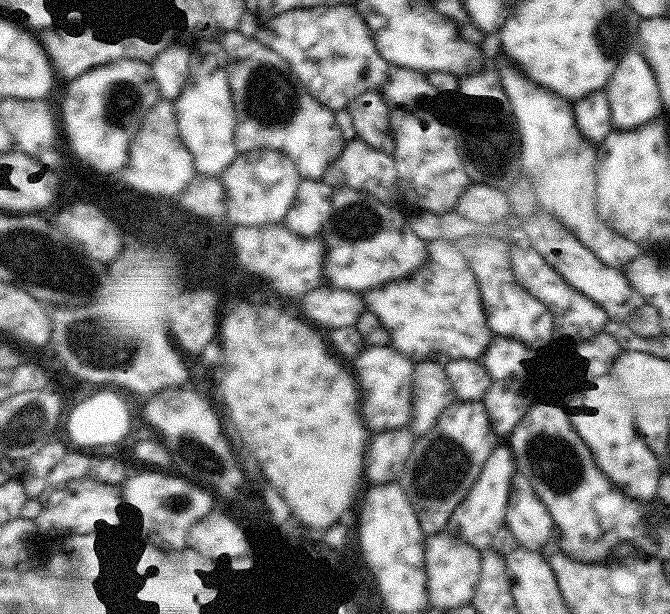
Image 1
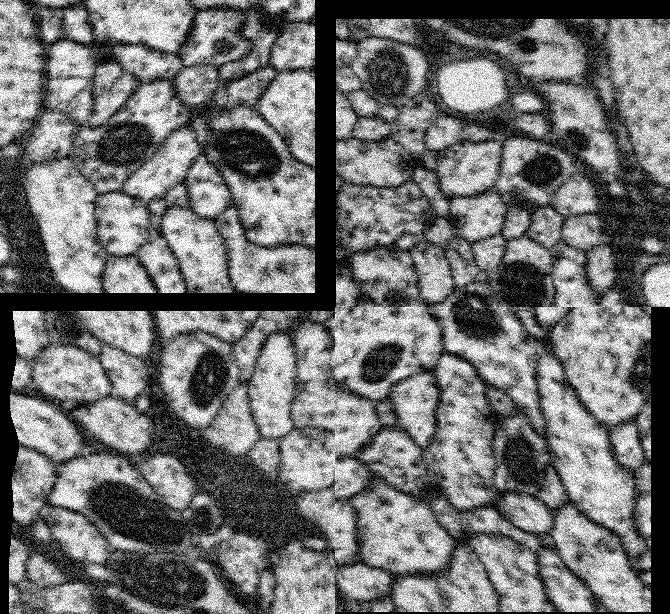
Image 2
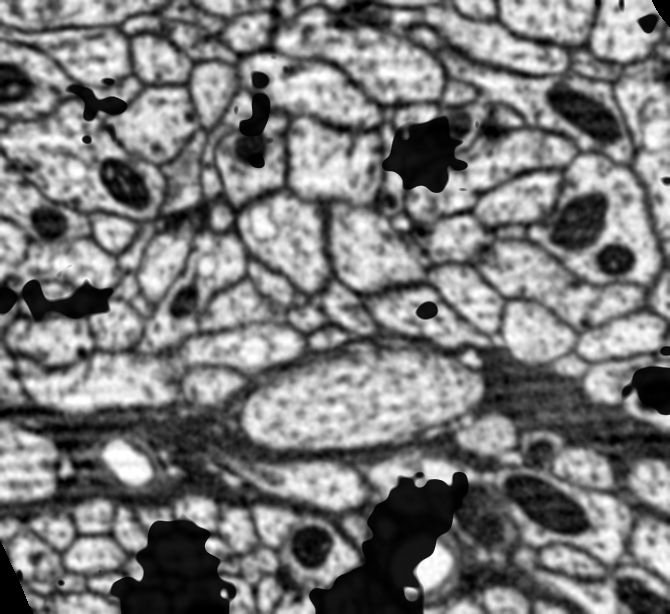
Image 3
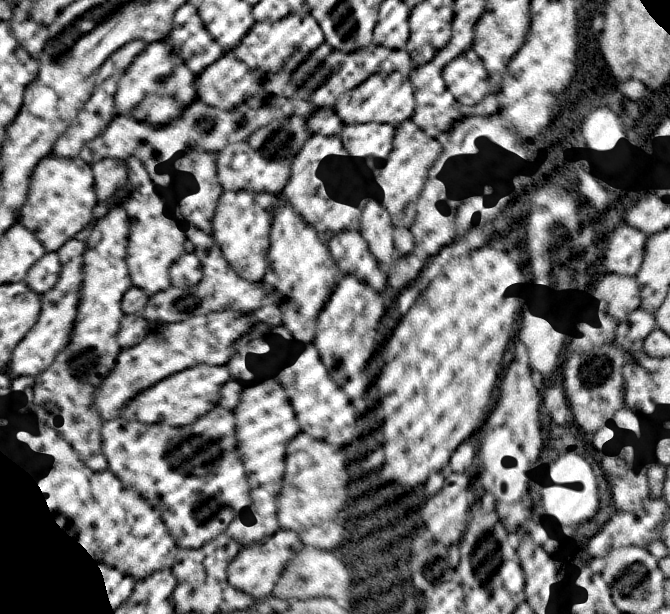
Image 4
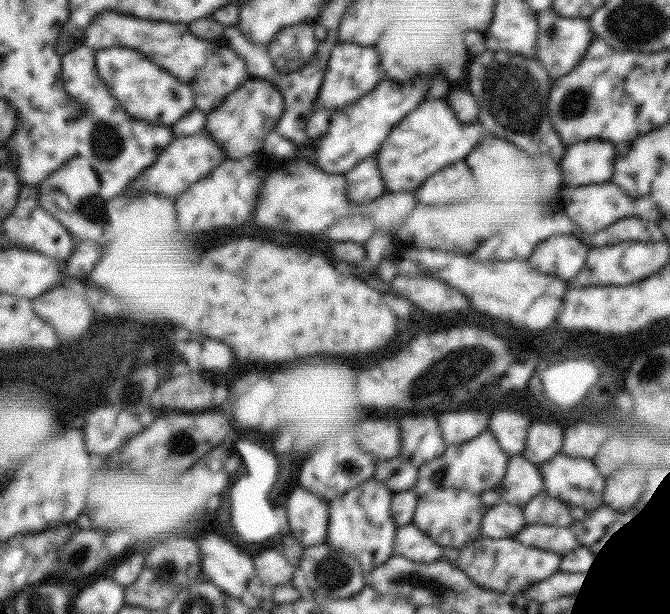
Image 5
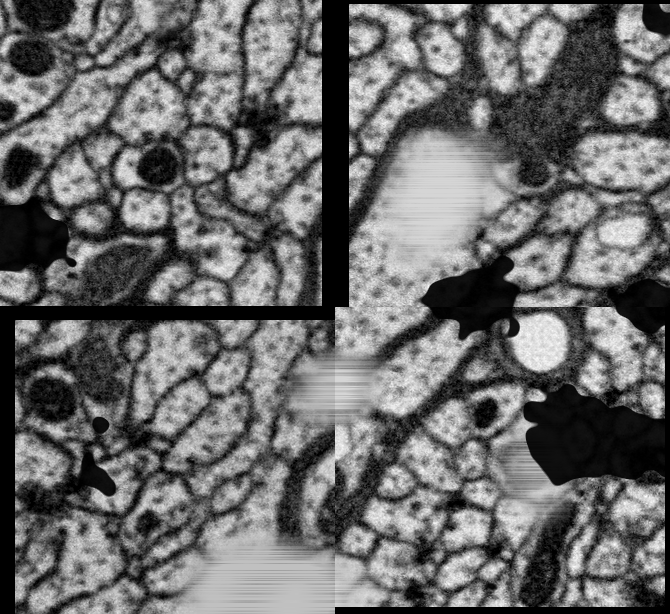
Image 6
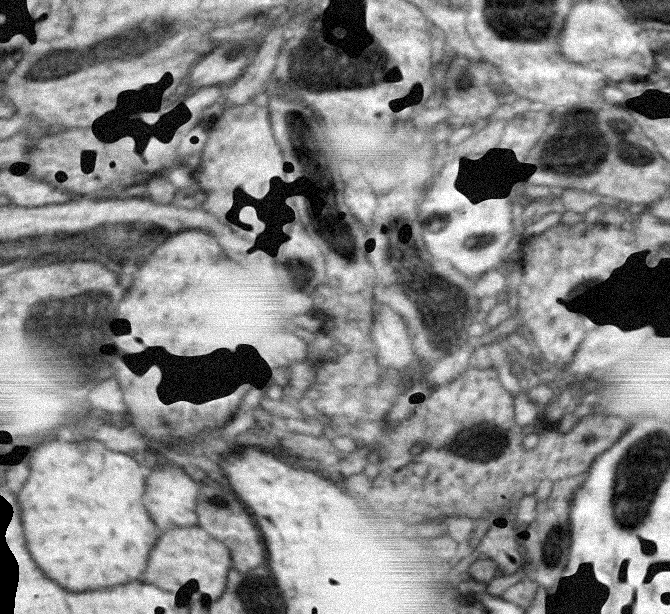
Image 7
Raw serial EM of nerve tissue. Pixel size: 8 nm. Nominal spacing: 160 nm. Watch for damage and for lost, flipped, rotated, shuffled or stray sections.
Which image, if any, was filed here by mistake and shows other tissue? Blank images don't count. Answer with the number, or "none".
7

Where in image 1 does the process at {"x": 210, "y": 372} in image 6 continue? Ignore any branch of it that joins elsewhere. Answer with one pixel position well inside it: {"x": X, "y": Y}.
{"x": 443, "y": 468}

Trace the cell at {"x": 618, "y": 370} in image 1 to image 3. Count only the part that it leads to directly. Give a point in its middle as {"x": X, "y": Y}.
{"x": 156, "y": 62}

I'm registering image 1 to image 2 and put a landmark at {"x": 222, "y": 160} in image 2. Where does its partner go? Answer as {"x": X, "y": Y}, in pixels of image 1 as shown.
{"x": 542, "y": 480}

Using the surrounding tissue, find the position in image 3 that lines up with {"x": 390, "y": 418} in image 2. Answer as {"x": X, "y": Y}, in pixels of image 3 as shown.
{"x": 512, "y": 231}

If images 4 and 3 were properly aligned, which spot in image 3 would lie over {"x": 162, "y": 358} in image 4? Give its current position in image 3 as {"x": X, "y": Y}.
{"x": 503, "y": 155}

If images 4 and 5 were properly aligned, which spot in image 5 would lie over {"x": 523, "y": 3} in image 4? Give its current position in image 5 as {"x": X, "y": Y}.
{"x": 654, "y": 278}

